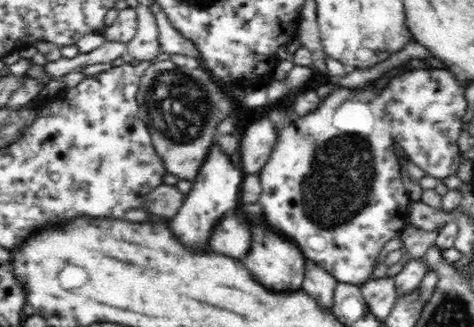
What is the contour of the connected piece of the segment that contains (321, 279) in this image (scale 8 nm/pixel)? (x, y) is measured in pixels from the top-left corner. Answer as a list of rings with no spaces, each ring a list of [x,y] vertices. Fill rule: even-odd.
[[[307,262],[304,272],[302,287],[306,289],[306,293],[310,293],[318,304],[328,307],[331,311],[331,304],[334,297],[334,288],[339,281],[325,269]]]

